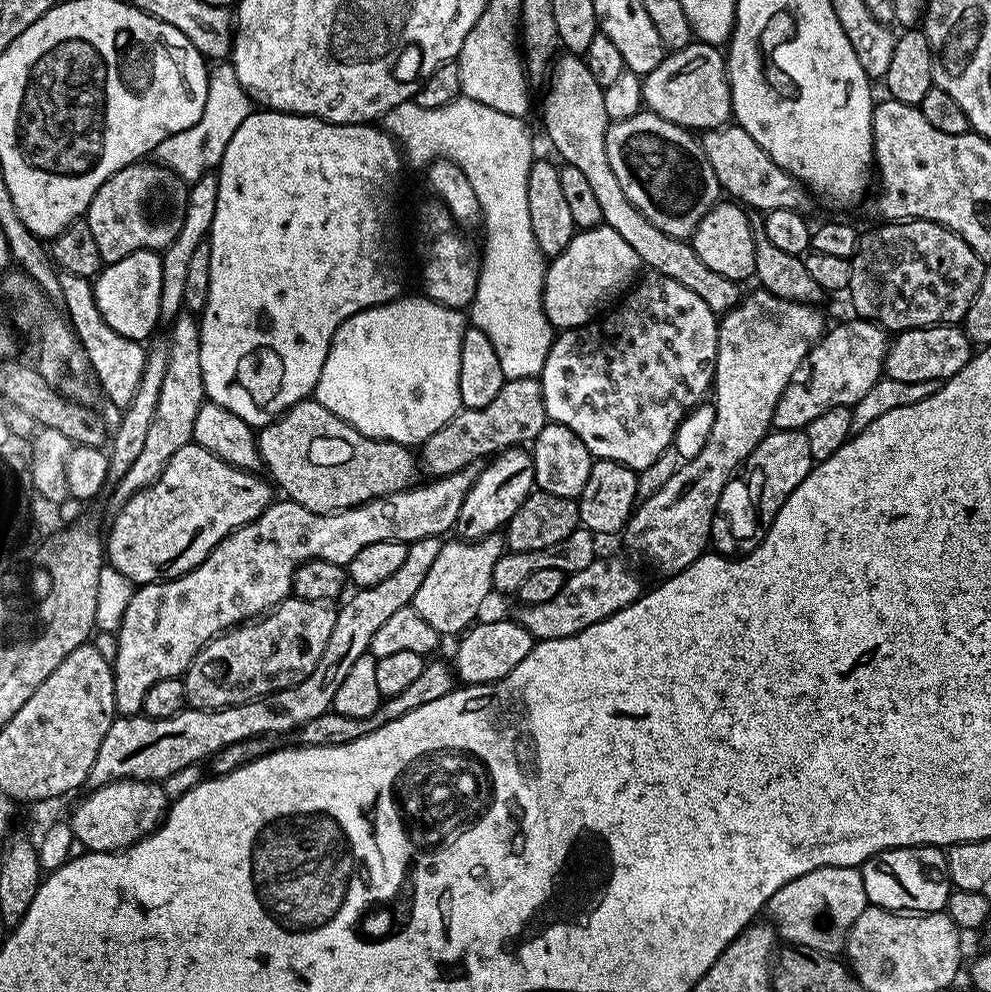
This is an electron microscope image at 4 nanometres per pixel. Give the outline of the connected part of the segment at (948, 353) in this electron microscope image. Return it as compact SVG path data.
M935 324L932 328L912 328L900 332L889 343L884 370L887 379L898 382L943 382L966 367L973 355L974 345L963 327L955 324Z

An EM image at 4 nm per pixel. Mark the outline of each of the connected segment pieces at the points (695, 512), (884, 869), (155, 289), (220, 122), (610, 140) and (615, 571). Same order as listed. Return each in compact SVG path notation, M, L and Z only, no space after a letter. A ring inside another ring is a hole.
M755 290L743 297L740 303L728 312L723 313L718 320L718 350L716 351L716 375L714 377L714 396L716 392L716 413L712 416L712 429L708 432L708 437L704 440L704 445L693 454L692 457L685 459L681 463L680 469L674 474L674 478L670 478L670 482L666 482L666 486L662 486L662 490L658 490L658 494L650 494L650 498L640 500L636 505L636 510L628 520L628 525L624 527L622 539L624 544L636 556L641 556L646 563L658 571L664 572L665 577L676 576L682 570L686 570L686 566L690 566L700 556L705 555L706 549L710 544L712 535L712 519L716 513L716 504L720 501L720 495L726 485L728 485L730 477L739 469L740 465L748 459L748 455L764 441L772 428L772 419L774 418L774 406L778 406L778 398L782 398L782 394L786 390L786 386L801 371L804 359L808 356L808 350L814 345L820 343L826 331L826 323L824 324L824 316L811 304L799 304L798 302L790 302L786 298L778 298L774 294L763 290Z
M940 846L891 848L864 861L859 870L869 905L885 908L888 912L942 912L947 909L948 899L954 890L948 873L948 857Z
M153 249L134 251L116 263L105 265L95 279L96 305L107 325L131 340L147 341L159 325L162 294L161 255Z
M217 63L208 74L206 106L202 110L202 118L198 118L190 130L182 130L160 143L154 153L155 163L168 168L185 182L196 180L209 170L219 169L224 148L230 138L234 138L234 130L238 130L238 126L242 126L242 122L246 122L253 111L254 101L238 82L231 63Z
M642 110L638 114L634 114L625 120L617 120L609 123L608 129L606 130L606 158L610 158L610 166L614 170L614 175L618 178L619 185L622 186L622 194L626 194L630 206L634 206L638 209L650 223L656 226L658 230L662 230L662 234L668 234L678 240L688 240L691 238L696 232L698 222L702 222L704 215L718 203L722 196L722 189L718 182L718 174L714 174L714 166L710 166L710 162L706 158L704 145L697 137L695 140L692 136L695 135L693 135L691 131L679 128L674 122L666 122L658 114L654 114L647 110Z
M612 556L605 560L604 557L597 558L586 566L586 570L571 573L565 579L562 590L558 590L550 602L523 605L519 609L518 623L537 641L566 638L610 618L618 610L640 599L641 595L640 576L626 561L615 560Z

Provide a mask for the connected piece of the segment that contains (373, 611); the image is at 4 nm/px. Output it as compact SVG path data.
M439 536L416 540L408 545L406 559L402 561L402 567L395 574L390 574L390 578L378 582L378 586L353 591L353 596L350 597L351 595L349 595L339 605L336 621L334 622L334 634L330 634L330 642L326 642L326 650L322 650L322 658L318 658L318 666L314 670L314 674L310 674L310 678L306 678L298 686L271 692L271 694L263 696L260 700L251 700L245 704L238 704L235 708L212 708L207 712L201 708L185 707L183 712L170 718L155 720L146 715L137 714L135 716L120 716L113 720L110 730L106 730L106 738L102 738L102 746L98 746L98 758L94 758L94 766L90 770L86 781L87 787L89 789L100 788L103 784L109 784L115 780L155 780L163 782L170 775L181 775L184 772L183 768L188 768L191 764L198 763L199 760L205 759L204 761L207 761L234 742L242 742L255 736L277 738L276 736L282 735L283 732L295 733L306 722L312 722L314 718L318 718L323 712L329 711L332 707L334 694L338 691L339 684L342 683L342 678L346 678L350 666L354 666L354 662L358 662L358 658L362 658L362 654L368 651L374 634L378 634L379 628L397 610L402 610L411 605L414 594L418 594L430 566L434 566L434 561L438 559L438 550L441 543L442 540Z

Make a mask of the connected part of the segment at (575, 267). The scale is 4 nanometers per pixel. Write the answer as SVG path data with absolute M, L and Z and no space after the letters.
M601 222L594 228L577 231L562 250L562 254L551 257L550 263L547 265L544 274L544 313L546 318L556 330L580 328L589 320L597 319L613 302L619 301L637 283L641 272L642 265L638 254L634 254L634 249L619 236L618 230Z

